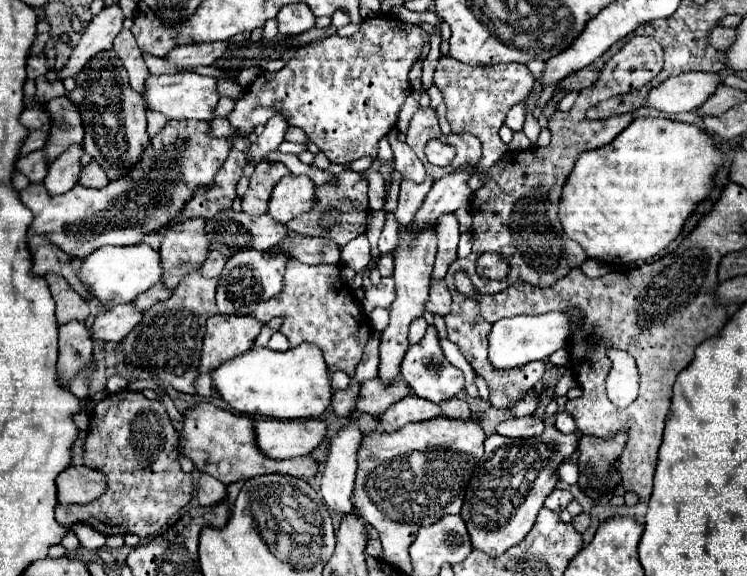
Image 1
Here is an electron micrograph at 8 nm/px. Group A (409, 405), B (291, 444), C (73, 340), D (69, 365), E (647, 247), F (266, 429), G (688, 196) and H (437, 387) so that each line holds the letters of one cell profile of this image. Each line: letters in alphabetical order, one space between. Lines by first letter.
A
B F
C D
E G
H

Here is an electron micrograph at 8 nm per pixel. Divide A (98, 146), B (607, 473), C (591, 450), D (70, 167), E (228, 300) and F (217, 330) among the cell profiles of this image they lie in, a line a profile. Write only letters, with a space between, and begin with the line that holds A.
A
B C
D
E
F

